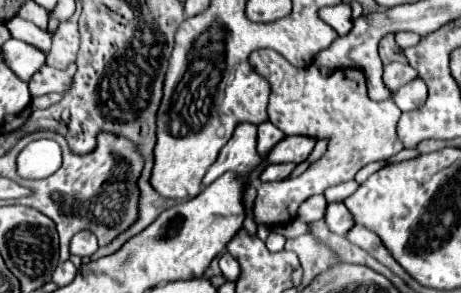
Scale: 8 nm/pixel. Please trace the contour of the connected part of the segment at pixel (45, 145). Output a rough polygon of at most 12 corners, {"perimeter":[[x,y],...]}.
{"perimeter":[[53,140],[29,142],[17,156],[23,178],[47,178],[61,166]]}

